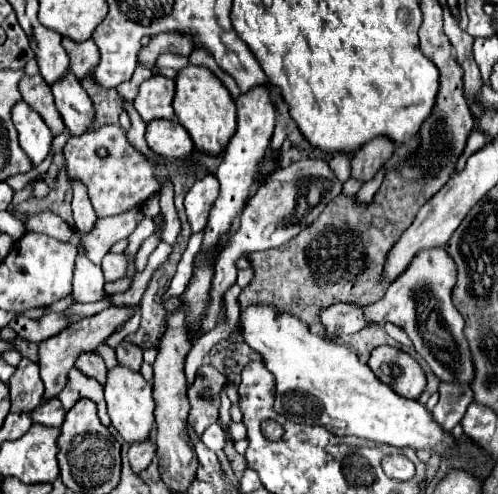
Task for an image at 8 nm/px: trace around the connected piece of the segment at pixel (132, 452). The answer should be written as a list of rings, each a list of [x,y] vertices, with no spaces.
[[[146,441],[146,443],[134,443],[128,449],[128,461],[130,461],[130,469],[134,469],[134,473],[142,473],[150,461],[154,459],[156,453],[156,445],[154,441]]]

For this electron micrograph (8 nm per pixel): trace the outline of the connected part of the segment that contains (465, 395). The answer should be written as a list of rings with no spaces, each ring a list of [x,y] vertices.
[[[440,383],[440,401],[432,409],[434,419],[442,425],[442,429],[450,431],[456,423],[462,421],[466,407],[472,403],[474,395],[470,387],[456,387],[450,383]]]

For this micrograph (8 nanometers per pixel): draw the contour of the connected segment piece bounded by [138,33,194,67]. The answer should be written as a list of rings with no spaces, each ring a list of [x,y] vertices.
[[[158,33],[158,35],[152,35],[150,43],[140,49],[138,61],[152,67],[156,57],[164,51],[188,57],[194,51],[194,41],[190,41],[190,37],[186,37],[186,33]]]

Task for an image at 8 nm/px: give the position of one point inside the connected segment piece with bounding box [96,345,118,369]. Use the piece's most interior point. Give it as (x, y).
(106, 353)

